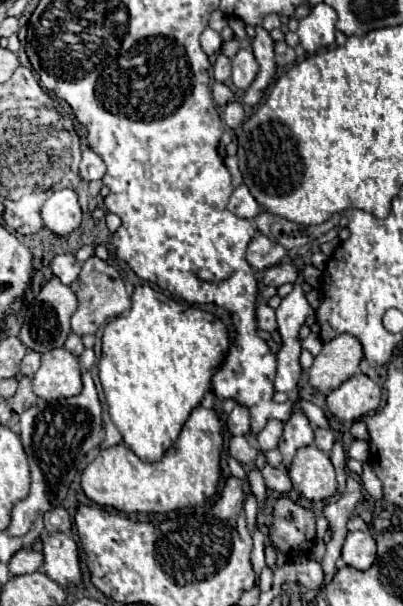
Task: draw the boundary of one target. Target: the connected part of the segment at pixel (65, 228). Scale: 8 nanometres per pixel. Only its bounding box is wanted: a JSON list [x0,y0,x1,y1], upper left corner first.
[42,190,82,236]

